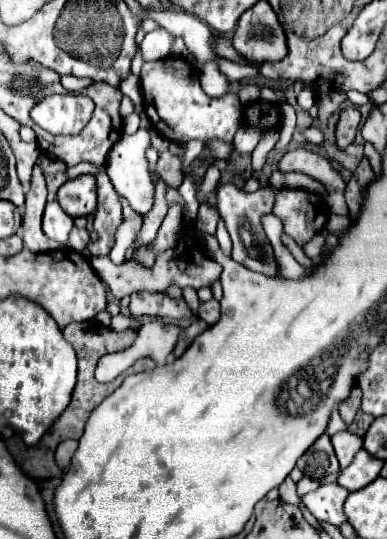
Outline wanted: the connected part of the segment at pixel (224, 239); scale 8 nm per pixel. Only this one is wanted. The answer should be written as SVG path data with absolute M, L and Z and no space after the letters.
M222 219L218 221L216 239L218 239L218 243L220 243L220 249L222 249L226 255L230 255L230 249L232 249L232 241L230 241L230 235L228 235L228 231L226 231L226 227L224 227L224 221L222 221Z

